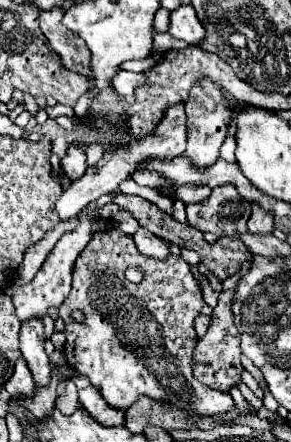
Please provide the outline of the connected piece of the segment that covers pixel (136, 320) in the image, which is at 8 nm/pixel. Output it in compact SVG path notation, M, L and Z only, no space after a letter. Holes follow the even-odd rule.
M104 229L104 231L98 231L98 233L92 235L90 243L84 247L82 255L76 259L76 263L74 263L74 273L72 273L72 291L70 291L68 299L60 305L60 317L62 317L64 323L66 323L66 331L64 331L64 333L66 333L66 345L64 345L66 361L68 361L68 365L70 365L74 371L86 375L86 377L90 379L90 383L92 383L94 387L98 387L98 391L102 393L102 397L106 399L106 403L110 403L110 407L114 407L114 409L118 409L118 411L126 411L128 407L132 407L132 403L134 403L140 395L146 395L146 397L150 397L150 399L154 399L154 401L170 403L170 405L174 405L174 407L178 407L178 409L182 409L182 411L188 411L188 413L194 415L194 417L214 417L214 415L220 415L220 413L228 413L228 411L232 411L232 407L234 407L232 397L230 397L228 393L220 393L220 391L214 391L214 389L206 387L204 383L200 383L200 381L192 375L190 359L192 359L192 347L196 345L194 319L196 319L196 315L200 313L202 305L204 305L204 299L202 299L200 283L196 281L196 277L192 275L188 263L186 263L180 255L168 255L166 259L158 261L158 259L154 259L154 257L148 257L148 255L140 253L138 247L134 245L132 235L126 235L124 231L118 231L118 229ZM128 267L136 267L136 269L142 271L142 275L144 275L142 283L130 283L130 281L126 279L124 273L126 273ZM74 309L80 309L80 311L84 313L84 317L86 317L84 325L70 321L70 313L72 313Z

